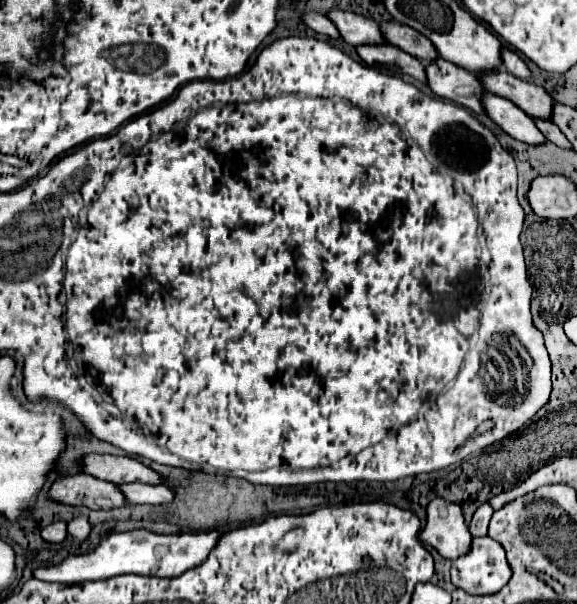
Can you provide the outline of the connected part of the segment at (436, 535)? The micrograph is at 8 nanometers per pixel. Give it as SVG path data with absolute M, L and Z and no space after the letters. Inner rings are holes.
M433 498L427 504L427 524L421 532L425 544L435 548L441 556L455 560L469 552L471 538L459 504L443 498Z

